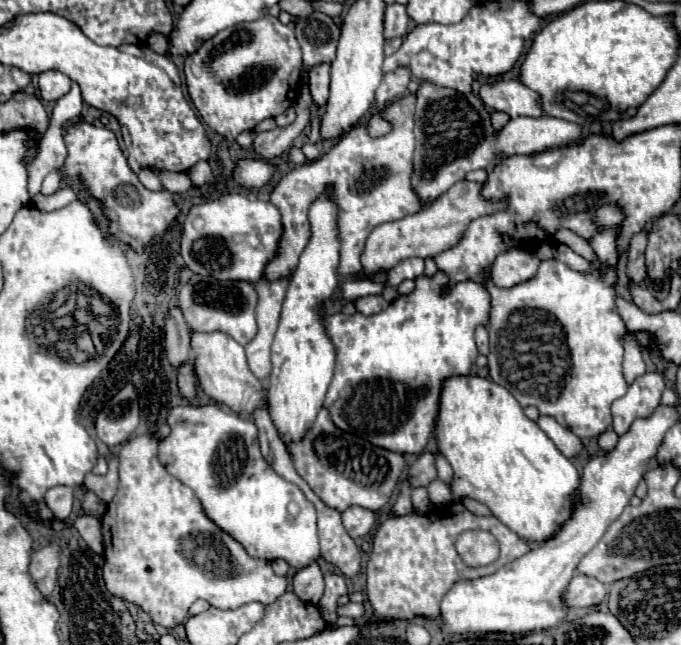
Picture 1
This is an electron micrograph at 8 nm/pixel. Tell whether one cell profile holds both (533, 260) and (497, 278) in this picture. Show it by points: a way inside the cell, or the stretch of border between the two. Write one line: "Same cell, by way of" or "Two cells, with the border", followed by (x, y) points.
Same cell, by way of (505, 265)

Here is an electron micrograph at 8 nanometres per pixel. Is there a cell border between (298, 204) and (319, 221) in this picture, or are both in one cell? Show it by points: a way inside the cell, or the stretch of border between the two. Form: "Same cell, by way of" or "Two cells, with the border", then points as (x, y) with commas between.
Two cells, with the border (310, 239), (311, 230), (308, 218), (309, 209), (312, 207), (313, 201), (316, 201), (320, 197)

